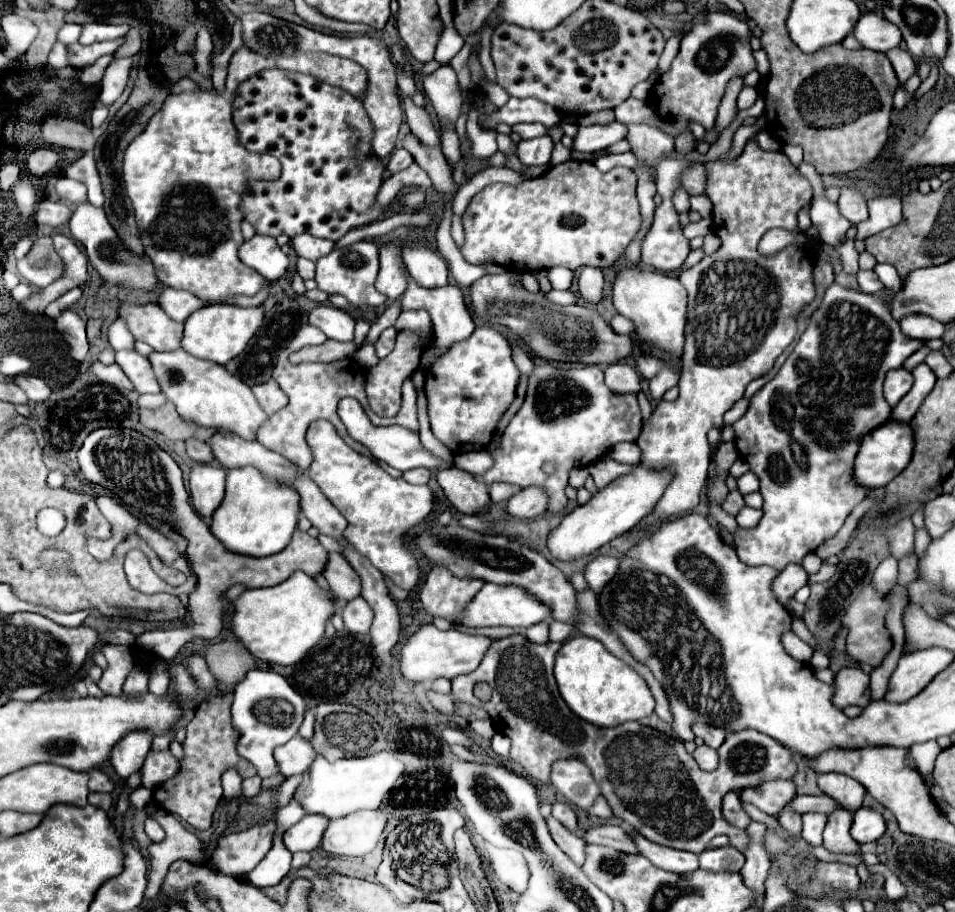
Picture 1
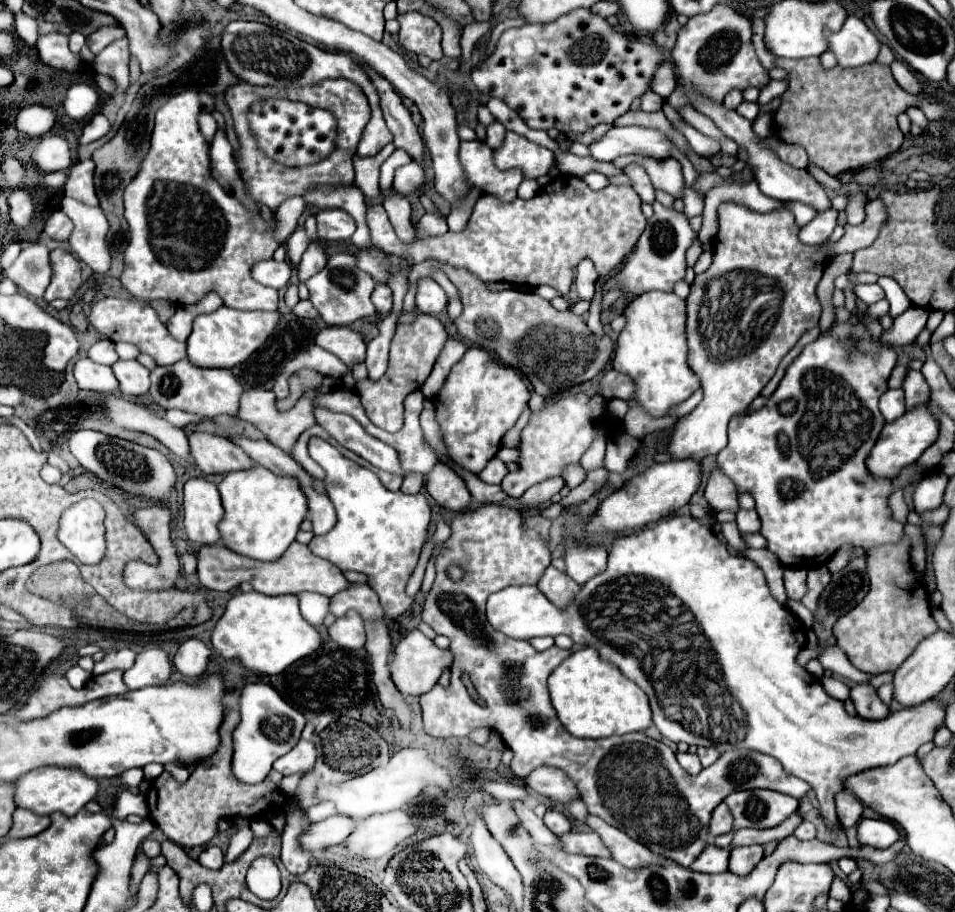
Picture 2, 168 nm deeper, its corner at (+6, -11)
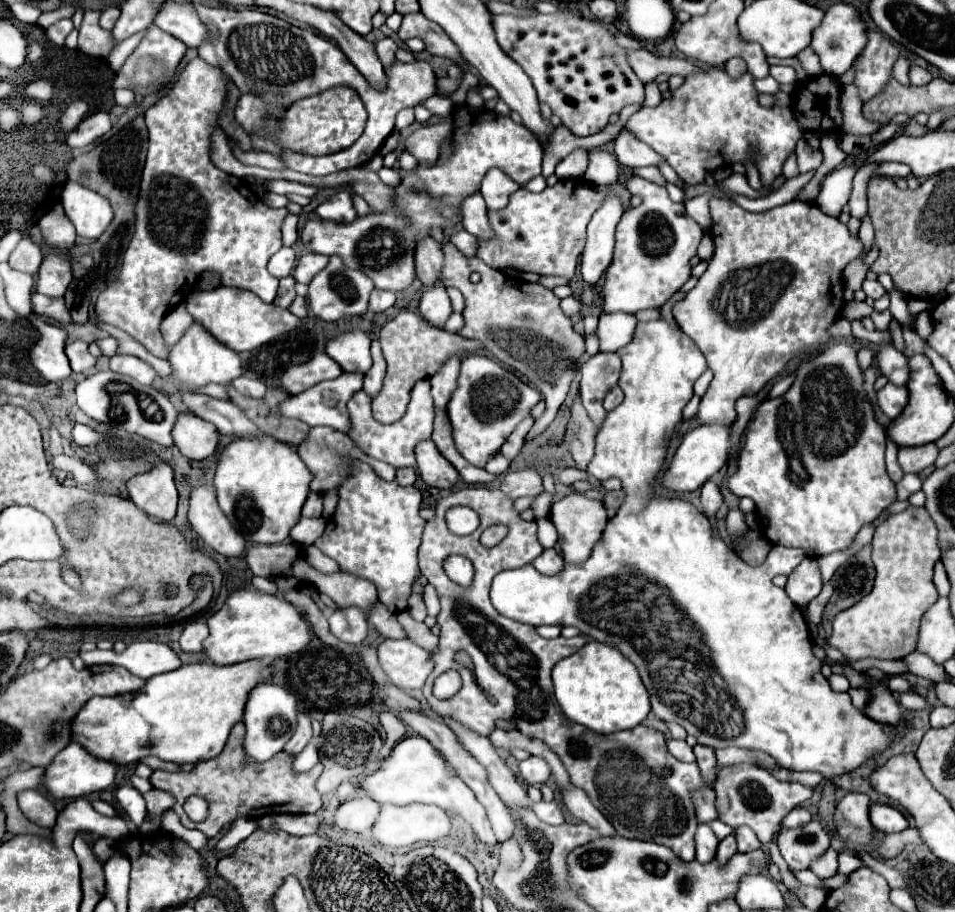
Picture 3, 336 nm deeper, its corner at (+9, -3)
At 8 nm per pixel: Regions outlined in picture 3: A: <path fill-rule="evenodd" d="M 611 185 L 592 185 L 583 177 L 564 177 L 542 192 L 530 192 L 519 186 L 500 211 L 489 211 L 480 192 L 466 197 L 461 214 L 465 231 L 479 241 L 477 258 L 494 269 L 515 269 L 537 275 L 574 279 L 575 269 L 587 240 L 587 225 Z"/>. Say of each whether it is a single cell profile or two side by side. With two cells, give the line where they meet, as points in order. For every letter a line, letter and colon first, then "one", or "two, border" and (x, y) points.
A: two, border (489, 211), (487, 217), (495, 234), (489, 239), (477, 238)

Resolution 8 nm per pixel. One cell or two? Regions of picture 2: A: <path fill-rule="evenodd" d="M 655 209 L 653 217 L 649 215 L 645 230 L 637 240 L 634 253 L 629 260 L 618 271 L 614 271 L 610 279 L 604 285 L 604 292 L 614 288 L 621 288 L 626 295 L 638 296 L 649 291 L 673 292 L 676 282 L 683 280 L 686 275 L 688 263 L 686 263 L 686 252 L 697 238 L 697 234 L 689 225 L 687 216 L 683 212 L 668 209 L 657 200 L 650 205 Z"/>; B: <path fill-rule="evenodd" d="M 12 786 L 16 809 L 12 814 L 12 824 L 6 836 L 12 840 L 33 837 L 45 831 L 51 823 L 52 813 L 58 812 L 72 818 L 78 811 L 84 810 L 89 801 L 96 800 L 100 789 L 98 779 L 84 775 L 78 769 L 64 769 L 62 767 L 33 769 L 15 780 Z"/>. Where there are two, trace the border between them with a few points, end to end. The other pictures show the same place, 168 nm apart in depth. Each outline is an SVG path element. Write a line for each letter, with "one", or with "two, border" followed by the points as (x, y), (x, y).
A: one
B: two, border (16, 808), (20, 807), (28, 809), (35, 814), (49, 816)

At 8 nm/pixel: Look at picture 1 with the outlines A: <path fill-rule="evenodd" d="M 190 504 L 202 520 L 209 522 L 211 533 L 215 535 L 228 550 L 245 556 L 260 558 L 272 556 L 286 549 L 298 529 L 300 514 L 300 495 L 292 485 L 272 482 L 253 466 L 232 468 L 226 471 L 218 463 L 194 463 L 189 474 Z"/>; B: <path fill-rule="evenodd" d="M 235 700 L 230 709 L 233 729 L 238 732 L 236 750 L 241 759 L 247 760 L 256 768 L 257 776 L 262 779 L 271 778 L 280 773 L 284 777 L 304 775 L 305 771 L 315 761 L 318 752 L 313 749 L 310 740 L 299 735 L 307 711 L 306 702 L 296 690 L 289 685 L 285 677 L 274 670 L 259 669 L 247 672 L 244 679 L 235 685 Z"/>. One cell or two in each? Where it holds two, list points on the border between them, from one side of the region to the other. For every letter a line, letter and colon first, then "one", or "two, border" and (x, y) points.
A: two, border (226, 471), (224, 495), (209, 521)
B: two, border (297, 734), (274, 749), (273, 757), (277, 764), (278, 772)

